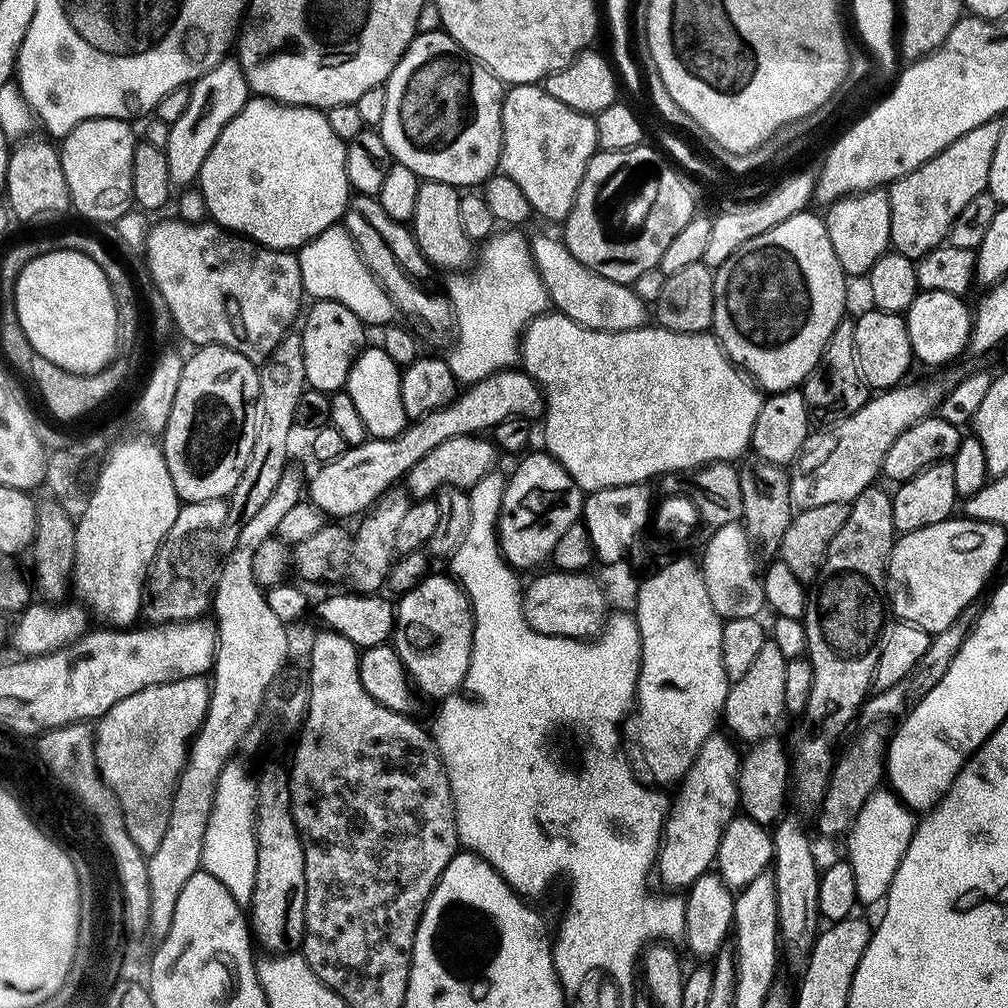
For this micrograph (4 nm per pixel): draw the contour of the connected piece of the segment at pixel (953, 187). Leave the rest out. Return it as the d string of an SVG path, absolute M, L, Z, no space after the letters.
M995 123L978 126L962 134L962 138L950 142L946 150L918 166L918 170L892 181L887 193L892 235L890 244L895 251L919 258L947 237L949 228L963 207L985 191L999 133L1000 129Z

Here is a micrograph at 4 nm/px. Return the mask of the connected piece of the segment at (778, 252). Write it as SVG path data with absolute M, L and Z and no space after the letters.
M805 210L794 214L790 218L786 218L786 222L778 222L778 226L774 226L770 230L766 230L762 234L750 238L742 246L738 246L738 250L734 250L734 254L730 254L730 258L726 258L726 262L722 262L722 266L715 269L714 273L711 331L714 333L716 339L720 341L724 352L735 364L739 364L745 372L749 372L765 393L775 394L799 389L807 381L808 375L814 370L814 366L820 360L820 355L824 353L824 347L828 344L830 334L834 334L834 330L846 316L846 312L844 312L844 299L848 296L847 290L844 289L846 274L834 254L834 246L830 242L827 223L821 217L819 220L812 213L812 210Z

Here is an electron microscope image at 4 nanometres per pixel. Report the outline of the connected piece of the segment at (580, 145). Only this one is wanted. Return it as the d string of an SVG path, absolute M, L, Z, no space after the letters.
M539 83L514 84L505 91L498 168L522 190L536 216L567 220L597 151L596 121L591 115L564 105L559 95L548 93Z

